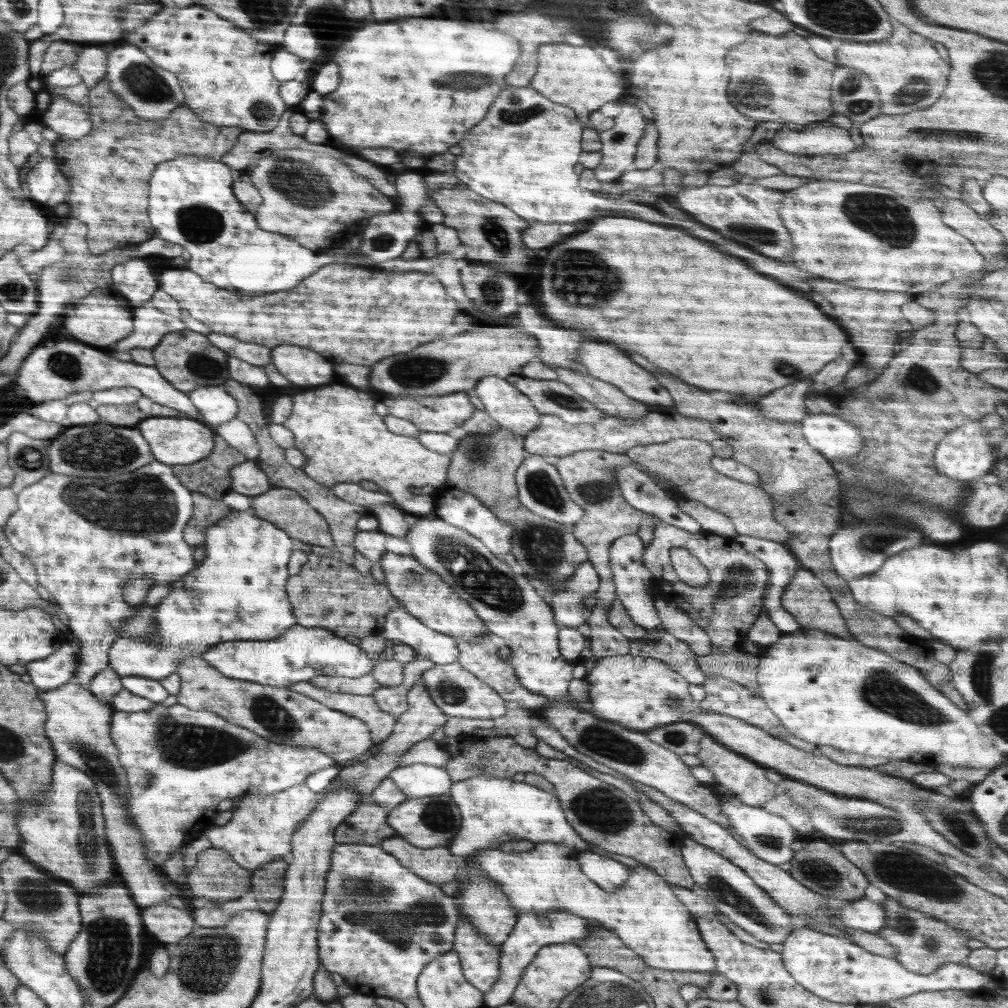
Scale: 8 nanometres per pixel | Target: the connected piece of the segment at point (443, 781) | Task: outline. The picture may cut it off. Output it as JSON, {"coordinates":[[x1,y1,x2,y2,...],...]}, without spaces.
{"coordinates":[[423,763,398,767,389,774,389,778,407,798,441,795,448,792,453,783,444,767]]}

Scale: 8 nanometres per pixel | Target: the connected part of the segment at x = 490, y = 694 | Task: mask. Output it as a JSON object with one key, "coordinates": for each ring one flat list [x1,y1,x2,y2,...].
{"coordinates":[[457,660,452,664,434,665,422,674,421,681,432,702,449,717,494,719,506,714,506,701,493,688,466,670]]}

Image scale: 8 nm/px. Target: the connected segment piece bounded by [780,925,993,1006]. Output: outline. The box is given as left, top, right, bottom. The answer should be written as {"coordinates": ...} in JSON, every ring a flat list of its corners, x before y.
{"coordinates":[[802,925,794,929,782,945,780,956,785,969,794,980,816,996,838,1004,886,1004,890,1000,904,998,917,992,978,990,993,981,990,974,982,974,965,963,949,963,932,974,916,974,906,970,892,958,867,952,846,936,825,934]]}

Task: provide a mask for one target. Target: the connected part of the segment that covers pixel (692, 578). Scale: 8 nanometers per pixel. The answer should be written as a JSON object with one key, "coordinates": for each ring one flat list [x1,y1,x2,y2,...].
{"coordinates":[[674,547,671,548,670,556,676,574,683,583,691,587,703,587,709,583,708,569,689,550]]}

